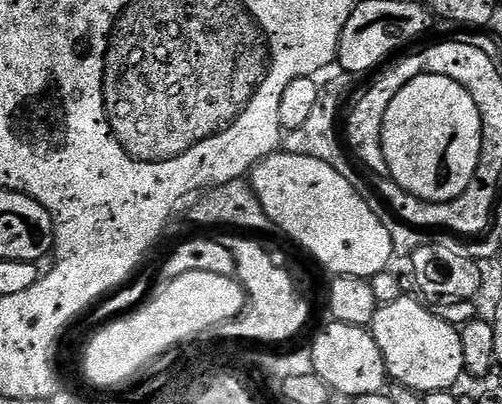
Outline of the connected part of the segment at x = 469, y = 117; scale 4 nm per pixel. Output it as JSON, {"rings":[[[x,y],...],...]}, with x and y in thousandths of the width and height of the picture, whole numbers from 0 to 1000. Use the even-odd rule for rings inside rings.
{"rings":[[[843,178],[829,198],[797,218],[797,228],[789,228],[789,248],[773,257],[773,277],[765,287],[761,354],[769,421],[775,438],[795,460],[855,500],[900,495],[916,485],[924,465],[932,465],[960,374],[960,290],[948,267],[948,248],[940,248],[936,230],[916,218],[908,198]]]}

